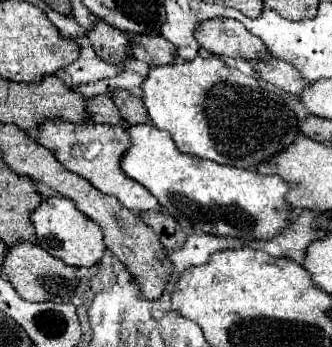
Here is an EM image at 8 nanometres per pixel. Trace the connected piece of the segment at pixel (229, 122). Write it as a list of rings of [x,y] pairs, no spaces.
[[[218,56],[208,60],[194,58],[188,62],[176,60],[166,66],[152,66],[142,82],[142,102],[148,110],[150,122],[156,128],[166,130],[182,152],[214,160],[218,164],[254,168],[268,156],[284,150],[298,134],[298,120],[278,94],[260,88],[254,76],[246,76],[240,70],[226,66]]]

